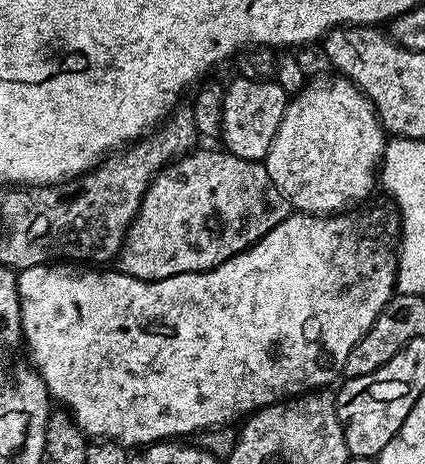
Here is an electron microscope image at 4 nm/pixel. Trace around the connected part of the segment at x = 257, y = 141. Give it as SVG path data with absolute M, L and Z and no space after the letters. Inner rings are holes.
M236 78L225 89L222 97L224 114L220 140L223 140L225 151L236 158L265 161L268 150L272 146L272 138L276 138L276 130L280 130L280 122L284 118L284 110L288 103L288 95L278 85L277 80L246 80Z

